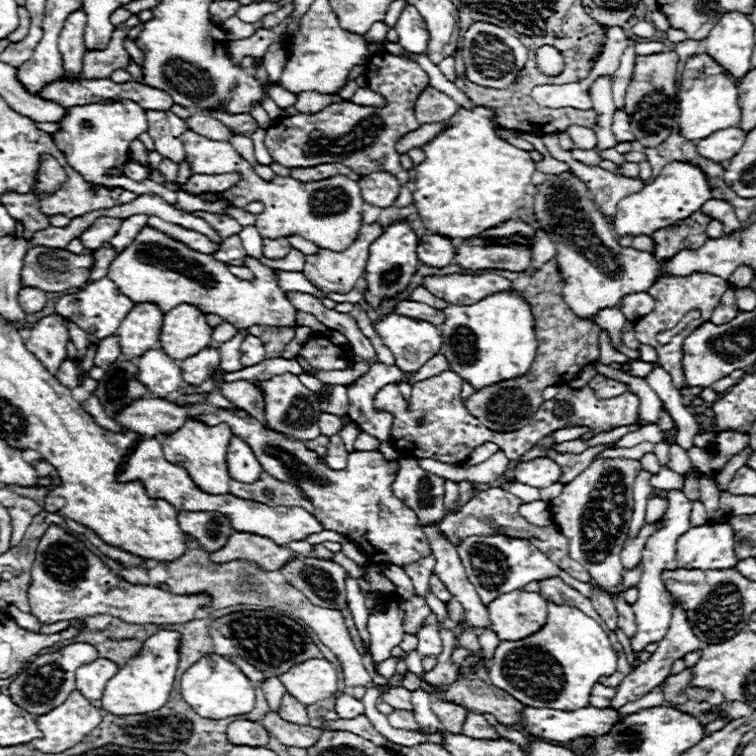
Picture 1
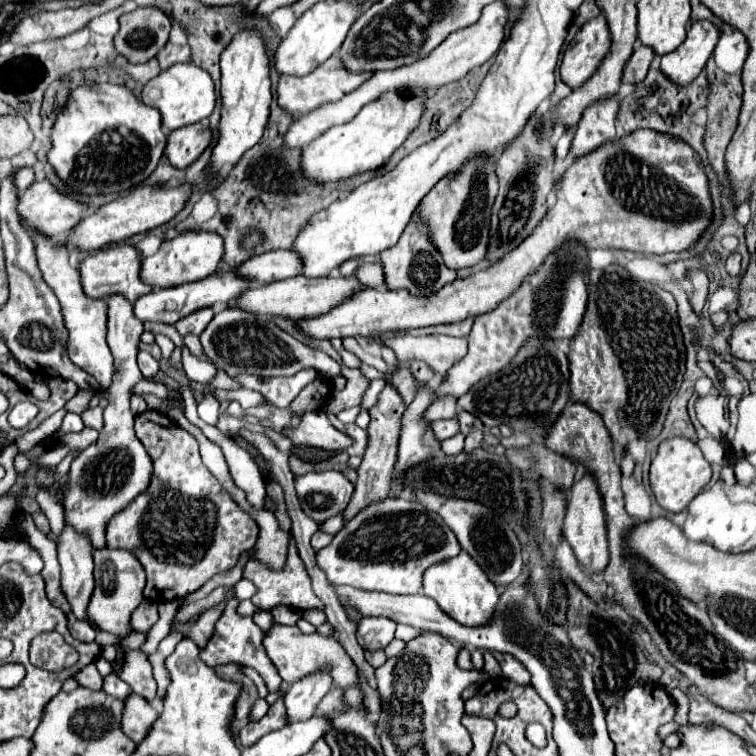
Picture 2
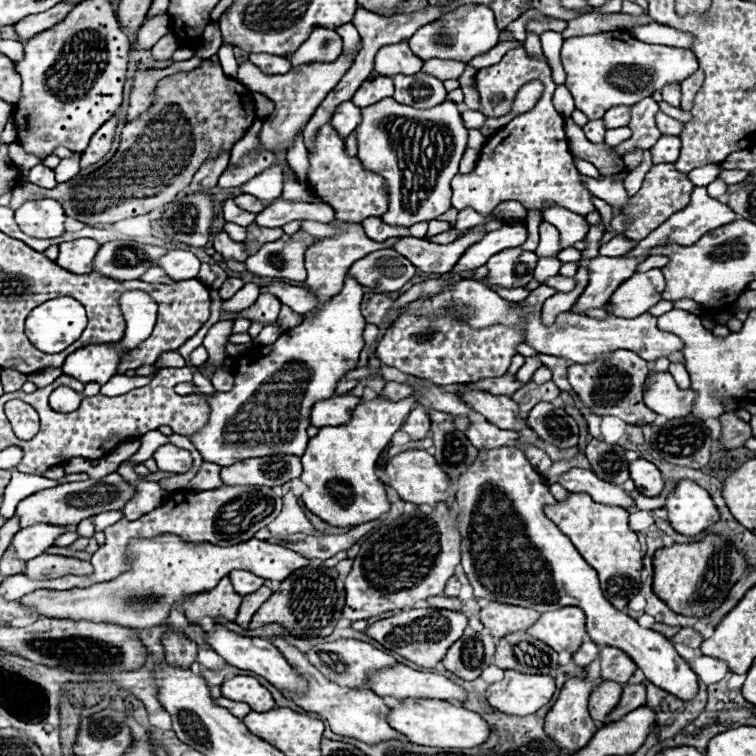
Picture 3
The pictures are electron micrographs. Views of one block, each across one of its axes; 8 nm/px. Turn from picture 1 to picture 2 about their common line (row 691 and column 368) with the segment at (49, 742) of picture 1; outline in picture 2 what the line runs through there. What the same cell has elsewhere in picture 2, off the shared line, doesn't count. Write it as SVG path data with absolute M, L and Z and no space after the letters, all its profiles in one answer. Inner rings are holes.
M334 54L330 60L320 64L308 76L302 76L302 78L300 76L282 76L278 82L278 88L276 88L276 102L288 114L304 114L304 112L310 112L312 108L320 106L326 100L342 98L344 94L358 88L366 78L370 78L370 74L354 74L354 72L344 70L340 64L340 58Z

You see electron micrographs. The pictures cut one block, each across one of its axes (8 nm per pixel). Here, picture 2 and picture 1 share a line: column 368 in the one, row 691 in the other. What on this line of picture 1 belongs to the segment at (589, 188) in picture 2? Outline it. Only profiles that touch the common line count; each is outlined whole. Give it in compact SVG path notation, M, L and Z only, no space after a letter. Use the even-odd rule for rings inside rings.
M310 658L280 674L280 680L286 686L288 694L308 706L336 694L338 674L328 660Z

